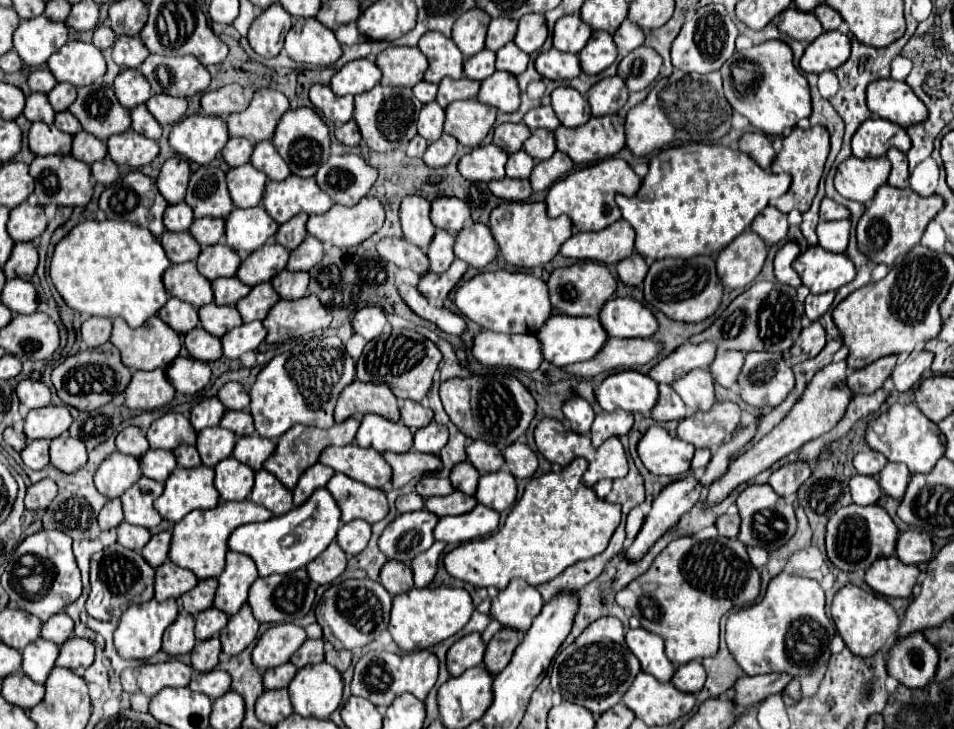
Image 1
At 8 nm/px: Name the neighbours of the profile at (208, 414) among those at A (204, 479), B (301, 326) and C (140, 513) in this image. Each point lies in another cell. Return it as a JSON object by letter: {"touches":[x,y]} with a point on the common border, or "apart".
{"A":"apart","B":"apart","C":"apart"}

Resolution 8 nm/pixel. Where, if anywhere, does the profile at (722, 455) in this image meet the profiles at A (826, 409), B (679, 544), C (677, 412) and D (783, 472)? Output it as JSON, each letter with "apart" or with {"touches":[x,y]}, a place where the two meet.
{"A":{"touches":[727,466]},"B":"apart","C":"apart","D":"apart"}

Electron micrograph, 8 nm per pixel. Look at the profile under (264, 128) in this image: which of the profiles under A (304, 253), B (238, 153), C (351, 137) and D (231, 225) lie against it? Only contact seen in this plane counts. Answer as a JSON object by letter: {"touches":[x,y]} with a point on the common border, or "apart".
{"A":"apart","B":{"touches":[243,137]},"C":"apart","D":"apart"}

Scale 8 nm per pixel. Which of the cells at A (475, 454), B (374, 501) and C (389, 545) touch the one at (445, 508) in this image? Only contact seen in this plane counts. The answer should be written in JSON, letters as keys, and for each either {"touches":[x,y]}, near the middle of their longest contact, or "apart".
{"A":"apart","B":"apart","C":{"touches":[432,512]}}

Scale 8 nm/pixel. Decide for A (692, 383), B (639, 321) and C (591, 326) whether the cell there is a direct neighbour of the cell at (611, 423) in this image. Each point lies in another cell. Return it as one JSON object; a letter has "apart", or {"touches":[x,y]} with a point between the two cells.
{"A":"apart","B":"apart","C":"apart"}

